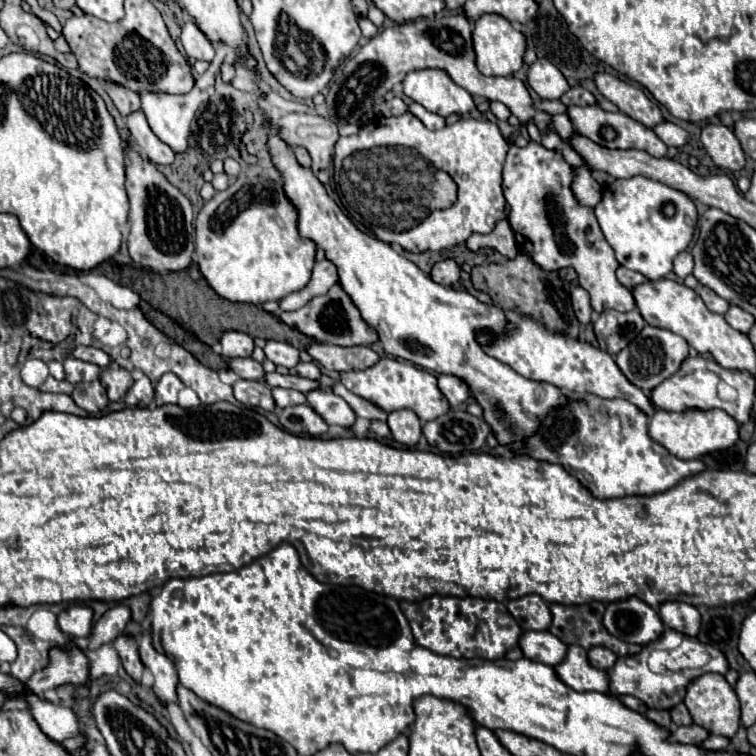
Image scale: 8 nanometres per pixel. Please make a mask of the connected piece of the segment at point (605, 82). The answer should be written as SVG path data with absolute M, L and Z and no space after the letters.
M596 74L596 86L610 102L614 102L620 112L628 114L632 120L646 128L654 128L664 122L664 116L656 102L652 102L640 88L626 84L624 80L610 74Z

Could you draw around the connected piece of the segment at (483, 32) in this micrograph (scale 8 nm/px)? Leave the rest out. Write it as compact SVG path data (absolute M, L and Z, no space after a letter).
M484 14L474 24L478 70L486 76L512 76L524 64L526 36L498 14Z

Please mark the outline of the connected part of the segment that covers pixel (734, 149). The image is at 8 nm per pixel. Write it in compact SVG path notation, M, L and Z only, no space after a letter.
M708 124L702 128L700 142L704 144L708 156L714 160L716 166L738 172L746 164L746 154L742 152L742 146L734 132L726 128L724 124Z

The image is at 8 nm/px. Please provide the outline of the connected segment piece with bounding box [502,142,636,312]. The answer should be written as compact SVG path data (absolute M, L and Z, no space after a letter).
M530 142L526 148L512 146L504 164L504 196L510 206L508 222L514 234L524 236L522 250L544 270L574 268L580 286L592 296L592 308L630 312L636 308L634 296L616 278L618 260L602 230L598 228L592 208L584 208L572 194L572 166L564 162L560 152L546 150Z

